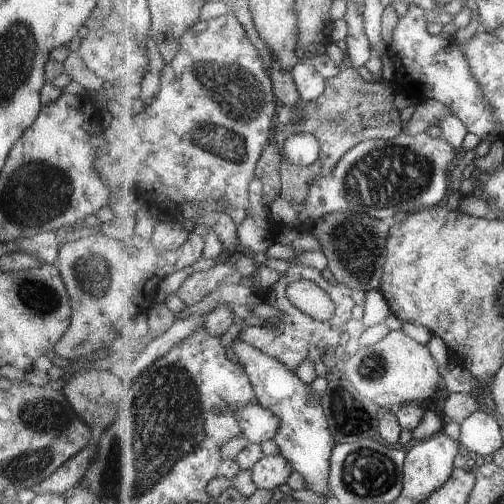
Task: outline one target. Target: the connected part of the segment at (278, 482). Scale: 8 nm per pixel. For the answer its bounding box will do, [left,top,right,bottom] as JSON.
[251,454,293,490]

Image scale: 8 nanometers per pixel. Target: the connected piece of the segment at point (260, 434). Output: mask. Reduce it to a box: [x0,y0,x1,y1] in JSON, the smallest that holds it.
[234,403,280,443]

